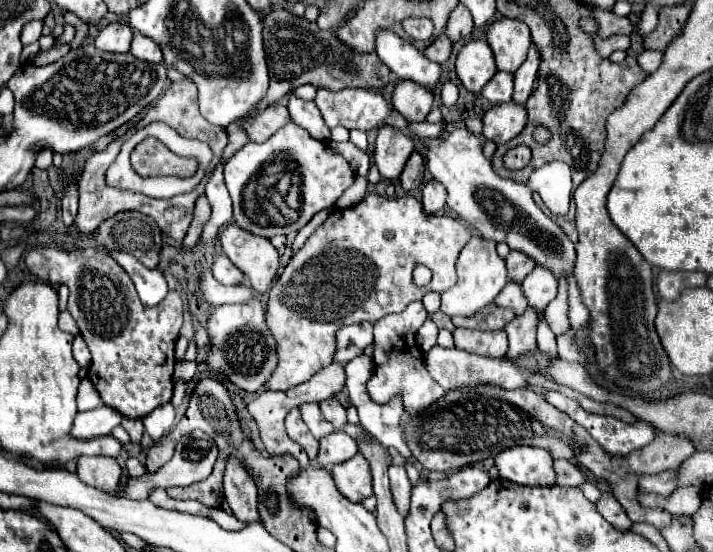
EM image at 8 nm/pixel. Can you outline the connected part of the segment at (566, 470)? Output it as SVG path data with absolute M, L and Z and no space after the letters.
M554 460L554 470L558 474L560 486L582 486L586 482L580 468L568 460Z

